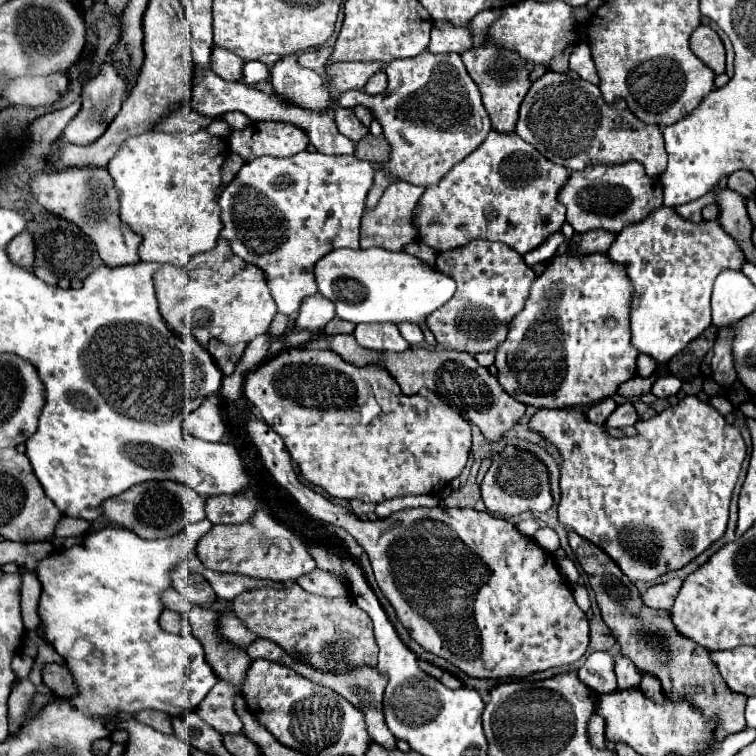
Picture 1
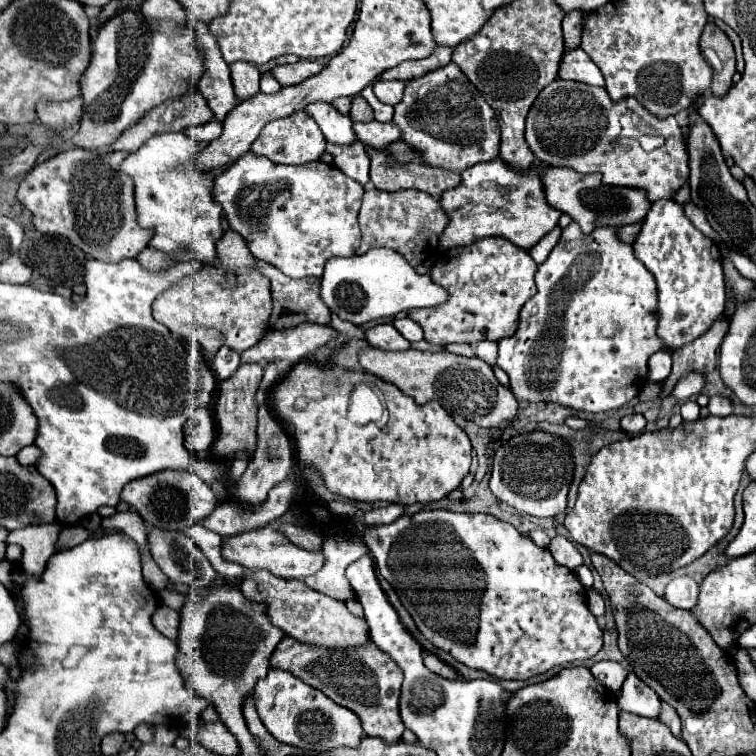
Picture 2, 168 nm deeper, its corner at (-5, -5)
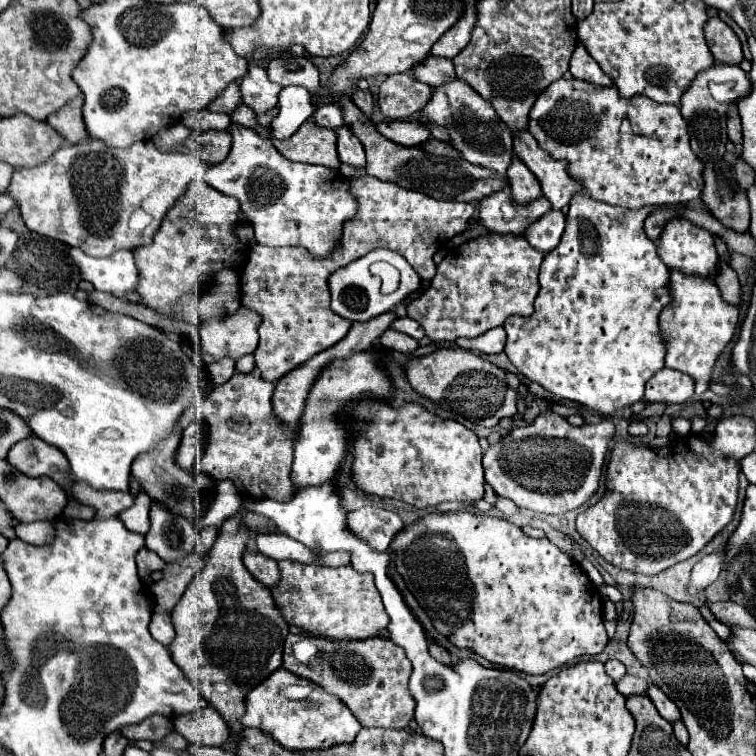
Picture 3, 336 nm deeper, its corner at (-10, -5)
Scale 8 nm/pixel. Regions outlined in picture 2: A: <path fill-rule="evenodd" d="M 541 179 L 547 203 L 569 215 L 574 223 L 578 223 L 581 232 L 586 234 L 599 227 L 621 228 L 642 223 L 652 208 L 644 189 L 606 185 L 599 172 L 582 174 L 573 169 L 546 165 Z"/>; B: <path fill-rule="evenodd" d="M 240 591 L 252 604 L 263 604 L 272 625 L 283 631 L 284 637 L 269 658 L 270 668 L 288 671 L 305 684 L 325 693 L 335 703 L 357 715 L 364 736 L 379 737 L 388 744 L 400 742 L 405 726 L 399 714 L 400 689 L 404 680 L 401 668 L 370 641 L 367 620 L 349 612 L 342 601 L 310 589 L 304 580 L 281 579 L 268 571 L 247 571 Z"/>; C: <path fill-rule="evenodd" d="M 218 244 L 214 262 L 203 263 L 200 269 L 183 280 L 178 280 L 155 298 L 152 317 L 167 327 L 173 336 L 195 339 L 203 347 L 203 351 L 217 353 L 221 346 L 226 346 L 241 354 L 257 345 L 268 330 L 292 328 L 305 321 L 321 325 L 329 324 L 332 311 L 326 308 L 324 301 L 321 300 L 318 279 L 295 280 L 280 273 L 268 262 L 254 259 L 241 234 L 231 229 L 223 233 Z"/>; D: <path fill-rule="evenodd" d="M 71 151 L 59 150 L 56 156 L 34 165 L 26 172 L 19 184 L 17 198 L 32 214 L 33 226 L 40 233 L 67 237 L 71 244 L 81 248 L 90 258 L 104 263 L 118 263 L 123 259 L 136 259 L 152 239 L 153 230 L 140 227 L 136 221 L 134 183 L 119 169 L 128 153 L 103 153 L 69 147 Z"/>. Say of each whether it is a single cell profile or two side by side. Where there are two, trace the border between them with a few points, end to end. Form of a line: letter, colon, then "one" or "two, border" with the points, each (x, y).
A: one
B: two, border (284, 636), (291, 636), (299, 642), (324, 648), (354, 647), (364, 644), (369, 640)
C: two, border (256, 260), (255, 264), (269, 280), (272, 299), (271, 312), (268, 318), (270, 329)
D: one

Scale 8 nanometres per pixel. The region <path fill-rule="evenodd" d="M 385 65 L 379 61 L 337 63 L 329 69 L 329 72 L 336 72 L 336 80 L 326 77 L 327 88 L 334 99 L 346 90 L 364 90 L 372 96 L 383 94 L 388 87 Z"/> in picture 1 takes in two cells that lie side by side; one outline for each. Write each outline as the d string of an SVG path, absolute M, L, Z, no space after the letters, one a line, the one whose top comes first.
M379 61L337 63L329 69L329 72L336 72L336 80L326 77L327 88L333 93L334 99L346 90L363 90L370 77L380 71L385 71L385 65Z
M380 71L368 79L368 83L366 83L363 90L368 93L368 95L377 96L383 94L386 87L388 87L387 73Z

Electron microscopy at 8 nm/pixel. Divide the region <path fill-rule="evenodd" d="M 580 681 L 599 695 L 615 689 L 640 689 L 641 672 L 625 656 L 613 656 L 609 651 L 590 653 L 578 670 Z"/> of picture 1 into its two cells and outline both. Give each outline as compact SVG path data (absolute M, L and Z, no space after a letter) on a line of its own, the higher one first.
M609 651L590 653L578 670L580 681L599 695L614 692L617 689L614 657Z
M619 654L614 657L615 675L617 676L617 689L629 690L629 688L640 689L641 672L634 667L625 656Z

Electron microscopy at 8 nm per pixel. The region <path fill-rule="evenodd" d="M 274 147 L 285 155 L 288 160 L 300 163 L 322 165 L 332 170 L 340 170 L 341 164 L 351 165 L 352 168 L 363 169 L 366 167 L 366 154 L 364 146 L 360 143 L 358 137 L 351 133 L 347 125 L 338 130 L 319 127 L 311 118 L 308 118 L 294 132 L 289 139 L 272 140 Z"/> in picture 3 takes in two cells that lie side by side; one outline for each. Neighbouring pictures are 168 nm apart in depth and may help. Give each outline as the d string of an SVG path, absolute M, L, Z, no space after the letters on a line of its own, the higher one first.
M311 118L289 139L272 140L272 143L290 161L322 165L332 170L341 168L336 130L319 127Z
M347 125L336 130L337 134L337 156L341 164L351 165L352 168L363 169L366 167L366 154L364 146L358 137L351 133Z

